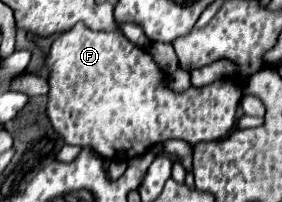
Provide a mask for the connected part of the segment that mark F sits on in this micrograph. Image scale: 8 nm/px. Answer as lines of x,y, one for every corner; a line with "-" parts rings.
76,23
52,43
46,65
50,69
48,119
54,131
60,133
68,145
90,147
108,161
128,161
166,139
182,139
192,147
202,141
222,139
234,125
236,103
242,97
240,87
232,81
214,81
206,87
190,87
184,93
174,93
168,89
166,75
146,49
128,43
118,31
92,31
84,23

